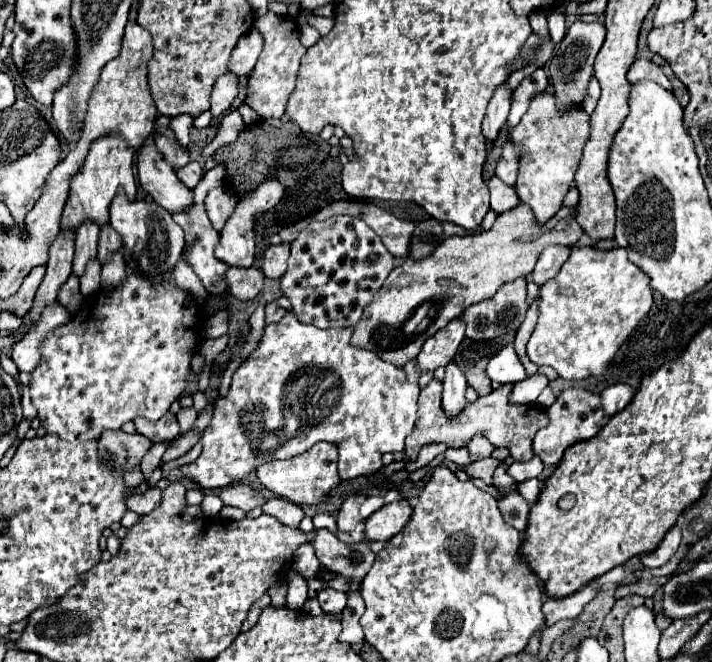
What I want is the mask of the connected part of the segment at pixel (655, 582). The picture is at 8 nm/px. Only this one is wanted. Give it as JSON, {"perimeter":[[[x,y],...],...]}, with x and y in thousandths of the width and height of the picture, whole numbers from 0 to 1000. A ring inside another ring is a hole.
{"perimeter":[[[916,872],[913,875],[899,875],[896,881],[888,884],[871,884],[865,890],[865,905],[874,905],[879,899],[902,899],[902,902],[916,902],[924,887],[930,887],[938,878],[938,872]]]}

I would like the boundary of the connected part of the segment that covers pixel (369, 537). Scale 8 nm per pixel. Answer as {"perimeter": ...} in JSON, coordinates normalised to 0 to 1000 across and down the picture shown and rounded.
{"perimeter":[[[570,754],[553,757],[525,772],[514,784],[514,799],[511,799],[514,817],[548,817],[556,805],[567,799],[567,793],[576,784],[576,775],[579,775],[579,766],[573,763]]]}

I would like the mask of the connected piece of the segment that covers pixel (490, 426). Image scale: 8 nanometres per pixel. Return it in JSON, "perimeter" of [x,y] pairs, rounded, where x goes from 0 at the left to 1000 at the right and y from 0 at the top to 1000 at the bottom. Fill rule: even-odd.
{"perimeter":[[[610,573],[601,585],[590,591],[587,606],[587,636],[579,648],[579,654],[570,660],[570,687],[573,693],[584,693],[587,681],[601,669],[626,669],[629,675],[654,675],[660,660],[666,660],[671,651],[677,651],[694,675],[713,675],[716,687],[725,696],[744,696],[750,690],[747,681],[747,663],[756,648],[770,642],[770,627],[753,612],[730,612],[722,618],[722,612],[713,612],[713,597],[719,594],[719,582],[705,582],[694,588],[685,600],[674,600],[669,609],[657,609],[652,624],[646,624],[638,633],[629,633],[621,621],[621,579]]]}

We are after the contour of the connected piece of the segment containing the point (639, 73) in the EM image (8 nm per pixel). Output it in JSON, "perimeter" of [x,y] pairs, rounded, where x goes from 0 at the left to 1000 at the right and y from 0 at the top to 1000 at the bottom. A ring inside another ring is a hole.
{"perimeter":[[[893,89],[893,92],[888,95],[888,101],[885,101],[885,107],[882,107],[882,122],[885,122],[885,125],[893,125],[893,122],[899,122],[899,119],[913,119],[913,122],[930,128],[933,134],[941,134],[938,116],[935,116],[935,113],[930,110],[930,104],[927,104],[921,95],[916,95],[913,89]]]}

